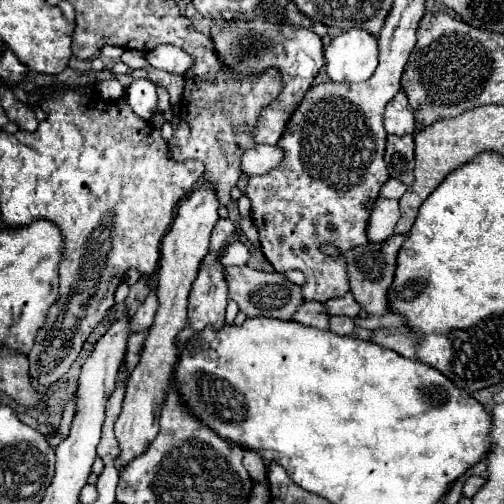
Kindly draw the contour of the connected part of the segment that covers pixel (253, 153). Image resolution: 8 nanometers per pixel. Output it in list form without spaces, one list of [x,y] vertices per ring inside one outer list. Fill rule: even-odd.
[[[254,146],[248,152],[244,152],[240,168],[248,176],[266,174],[280,164],[282,156],[284,152],[278,146]]]

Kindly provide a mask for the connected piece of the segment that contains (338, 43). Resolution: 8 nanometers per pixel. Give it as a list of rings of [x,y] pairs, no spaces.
[[[352,28],[326,48],[326,74],[332,82],[364,82],[378,66],[378,42],[364,30]]]

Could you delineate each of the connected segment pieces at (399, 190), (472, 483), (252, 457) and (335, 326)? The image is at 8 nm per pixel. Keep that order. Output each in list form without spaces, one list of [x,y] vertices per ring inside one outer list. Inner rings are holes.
[[[390,178],[390,180],[382,186],[382,190],[380,190],[380,198],[394,198],[394,200],[398,200],[404,192],[406,192],[406,186],[404,186],[402,182]]]
[[[470,476],[470,478],[464,482],[462,494],[464,494],[466,498],[472,498],[482,486],[484,486],[484,478],[480,478],[480,476]]]
[[[244,450],[244,468],[248,470],[250,478],[266,482],[266,466],[262,462],[260,456],[256,456],[256,452],[248,452]]]
[[[332,316],[328,322],[328,330],[340,334],[340,336],[350,336],[354,332],[356,324],[352,318],[344,318],[344,316]]]

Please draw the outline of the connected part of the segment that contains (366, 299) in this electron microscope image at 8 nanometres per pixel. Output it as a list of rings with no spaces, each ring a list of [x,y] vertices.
[[[390,236],[384,242],[378,244],[364,244],[360,248],[352,248],[344,254],[346,258],[346,272],[348,272],[348,282],[350,282],[350,292],[354,294],[356,302],[368,312],[368,314],[388,314],[388,304],[386,304],[386,292],[388,286],[394,280],[394,270],[396,270],[396,254],[400,246],[404,244],[406,236]]]

